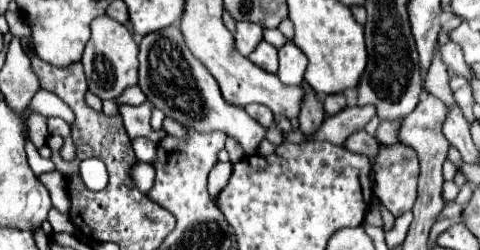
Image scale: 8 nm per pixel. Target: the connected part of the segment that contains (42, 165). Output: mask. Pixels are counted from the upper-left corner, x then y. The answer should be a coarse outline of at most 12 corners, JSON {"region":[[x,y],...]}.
{"region":[[27,134],[28,165],[36,175],[52,171],[50,159],[42,159]]}

